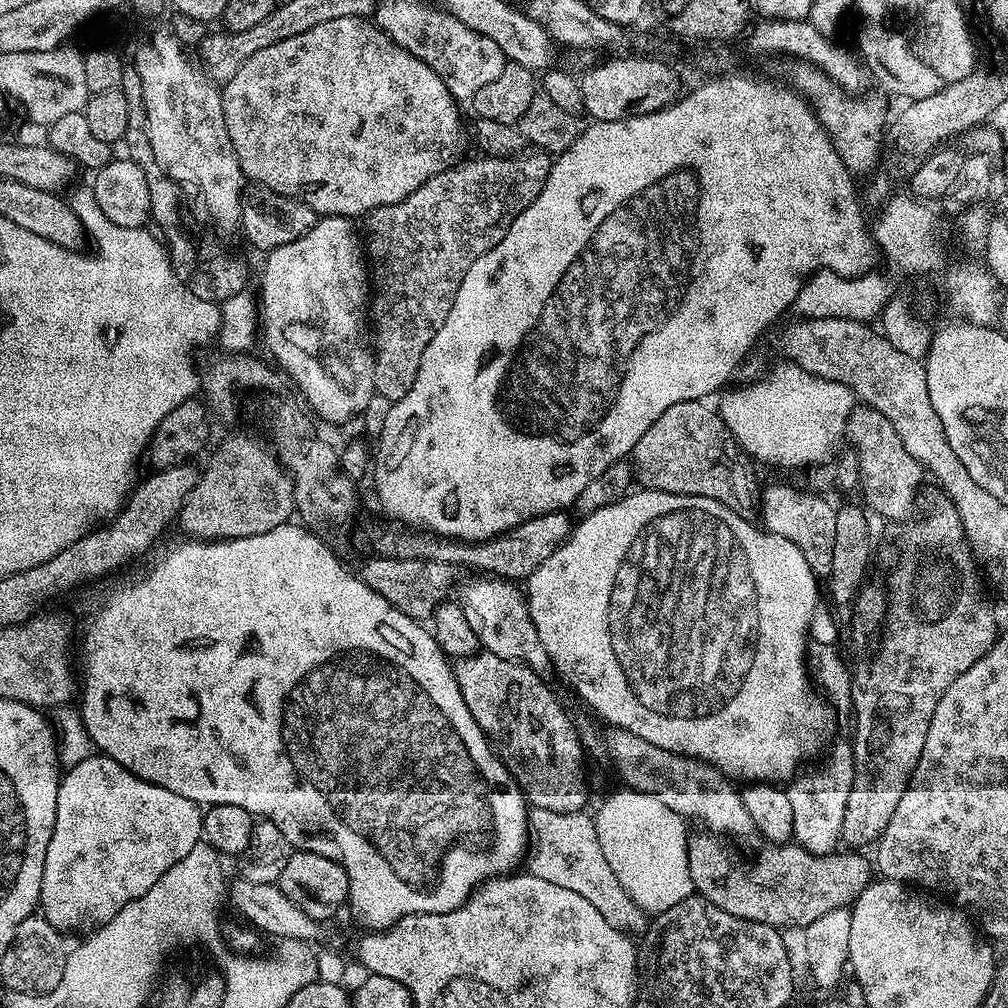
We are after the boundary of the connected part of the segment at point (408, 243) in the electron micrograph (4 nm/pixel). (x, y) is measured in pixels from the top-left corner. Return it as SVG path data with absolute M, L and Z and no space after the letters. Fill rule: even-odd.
M532 150L527 154L510 157L494 157L484 154L479 158L481 160L465 159L452 168L442 170L442 174L434 174L434 178L430 178L422 186L418 186L418 190L414 190L414 194L402 198L402 202L378 206L363 217L362 236L366 241L366 260L370 265L370 328L373 333L376 331L372 357L374 386L376 393L385 395L393 402L406 398L406 394L410 394L410 386L414 386L414 378L418 378L418 362L422 362L422 354L426 350L430 338L434 338L434 334L438 334L442 322L446 322L446 314L450 314L450 306L454 306L454 298L458 294L458 286L462 282L466 270L470 270L470 266L474 266L474 262L478 262L478 258L482 258L482 254L486 254L494 246L498 246L498 242L502 242L506 230L510 230L514 218L518 218L518 214L522 214L522 210L526 210L526 206L530 206L530 202L534 202L534 198L538 198L538 194L542 194L542 186L546 186L546 178L550 174L553 161L553 157L543 150Z

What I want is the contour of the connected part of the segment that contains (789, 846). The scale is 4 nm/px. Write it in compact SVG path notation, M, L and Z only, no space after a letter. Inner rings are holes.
M693 835L688 842L693 889L727 914L766 923L779 930L785 927L803 930L827 911L848 908L874 879L873 861L856 850L815 856L795 842L773 844L764 846L747 868L730 849L720 845L719 835L703 835Z

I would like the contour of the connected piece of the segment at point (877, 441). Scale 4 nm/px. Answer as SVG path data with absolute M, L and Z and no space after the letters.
M858 406L853 409L845 432L848 442L856 446L857 468L860 472L859 487L863 488L863 503L876 514L882 510L890 516L902 516L910 508L910 496L918 482L921 464L912 458L902 445L902 438L886 416L874 408Z

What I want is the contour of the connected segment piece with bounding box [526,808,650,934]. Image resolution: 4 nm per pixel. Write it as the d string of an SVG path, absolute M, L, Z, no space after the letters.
M532 808L528 814L528 834L530 851L526 856L527 875L546 878L546 882L554 882L554 886L563 886L565 890L574 890L574 894L582 894L610 926L619 932L637 934L644 927L649 927L650 916L637 906L634 898L622 890L622 882L610 870L610 862L602 854L602 846L598 846L598 830L595 819L587 816L587 811L555 812Z

